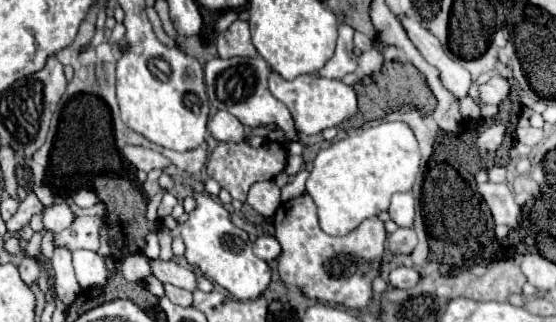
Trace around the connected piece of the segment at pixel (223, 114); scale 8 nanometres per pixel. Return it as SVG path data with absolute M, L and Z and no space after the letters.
M218 111L210 123L208 131L218 141L242 141L244 139L244 125L228 111Z

